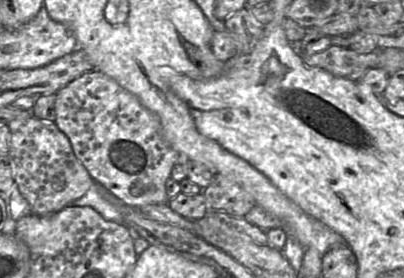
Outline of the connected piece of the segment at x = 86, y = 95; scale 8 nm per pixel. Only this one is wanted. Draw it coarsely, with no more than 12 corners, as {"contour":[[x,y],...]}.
{"contour":[[97,70],[55,95],[55,124],[96,182],[168,203],[183,159],[160,118]]}

